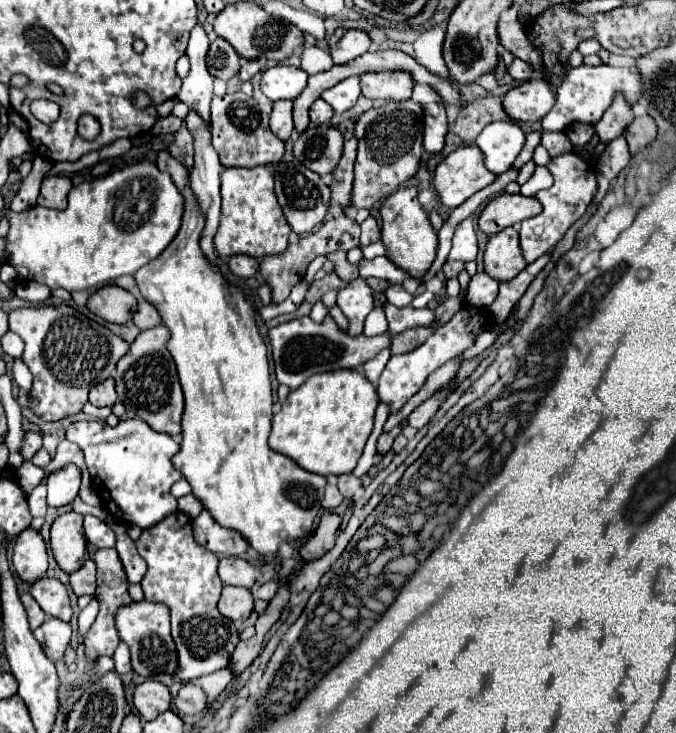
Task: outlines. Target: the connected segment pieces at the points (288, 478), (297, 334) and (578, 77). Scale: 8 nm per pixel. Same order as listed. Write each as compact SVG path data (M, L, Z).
M159 151L157 167L161 171L169 171L175 185L183 193L185 215L181 229L171 245L155 261L141 267L135 273L135 281L141 295L159 309L163 325L171 331L167 349L177 363L179 381L185 393L185 411L181 421L183 441L179 453L173 457L173 465L189 481L193 495L203 503L203 509L207 509L219 525L239 531L239 535L247 539L249 547L261 557L263 563L273 563L283 543L295 543L303 535L311 533L313 521L321 511L327 479L323 475L313 475L301 469L289 457L269 449L267 437L274 414L273 389L269 381L267 347L255 325L253 305L237 287L229 285L219 273L213 271L211 263L199 249L199 235L203 231L205 217L199 211L193 193L185 191L185 165L179 163L169 151Z
M311 317L281 323L269 329L269 339L271 339L271 349L273 349L273 361L275 361L275 377L279 383L287 385L289 389L297 389L315 373L333 371L333 369L355 369L357 365L369 361L383 347L389 347L391 343L389 333L383 333L371 339L363 335L351 337L343 333L331 317L327 317L321 325L311 321Z
M581 65L575 69L569 69L563 77L563 83L557 87L557 99L553 109L543 117L543 131L565 131L573 123L583 125L595 125L603 113L611 107L615 93L621 93L625 101L633 107L639 101L639 93L643 91L643 77L639 77L639 67L611 67L611 65L599 65L589 67Z

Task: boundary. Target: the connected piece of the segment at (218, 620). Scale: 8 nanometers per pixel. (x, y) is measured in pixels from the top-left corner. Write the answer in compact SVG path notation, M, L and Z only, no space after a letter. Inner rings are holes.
M177 511L159 521L159 525L145 529L135 545L147 563L147 573L141 581L145 601L165 603L171 609L171 635L179 653L179 665L173 677L187 683L227 667L239 643L239 631L235 623L217 609L223 589L217 575L219 559L193 539L191 519Z

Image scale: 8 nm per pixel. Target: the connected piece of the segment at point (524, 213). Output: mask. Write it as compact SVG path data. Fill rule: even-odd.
M503 193L489 201L479 217L479 229L485 235L495 235L505 227L513 227L525 219L531 219L541 213L541 205L535 197L525 195L509 195Z

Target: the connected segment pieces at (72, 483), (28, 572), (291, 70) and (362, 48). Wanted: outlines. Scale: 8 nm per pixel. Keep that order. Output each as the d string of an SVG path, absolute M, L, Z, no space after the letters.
M65 465L63 469L49 473L47 505L49 507L69 505L79 493L79 485L81 485L81 471L75 465Z
M27 527L15 539L13 567L15 573L27 583L37 581L37 577L47 571L47 547L37 529Z
M275 65L267 71L263 71L261 91L271 101L294 100L307 85L307 79L309 79L309 75L299 67Z
M347 29L343 39L329 51L331 51L333 63L347 63L347 61L353 61L355 57L359 57L361 53L369 51L369 47L371 47L371 37L367 35L367 31Z

